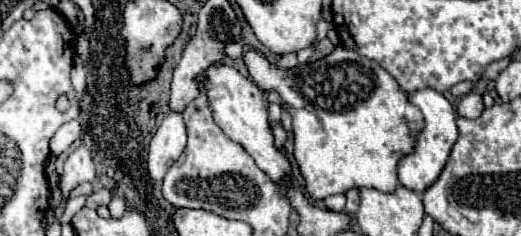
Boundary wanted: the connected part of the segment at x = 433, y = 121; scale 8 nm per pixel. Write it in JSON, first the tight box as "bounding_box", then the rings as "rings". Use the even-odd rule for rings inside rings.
{"bounding_box":[398,88,458,192],"rings":[[[424,88],[424,90],[418,90],[414,94],[410,94],[410,102],[414,106],[418,106],[424,114],[424,120],[426,120],[426,126],[424,130],[420,132],[418,136],[418,144],[416,144],[416,152],[402,158],[400,164],[398,164],[398,180],[402,186],[406,186],[408,190],[414,190],[414,192],[424,192],[426,188],[430,188],[438,176],[442,174],[444,170],[444,164],[450,156],[450,150],[458,138],[458,128],[456,128],[456,114],[450,106],[450,102],[436,90],[432,88]]]}

